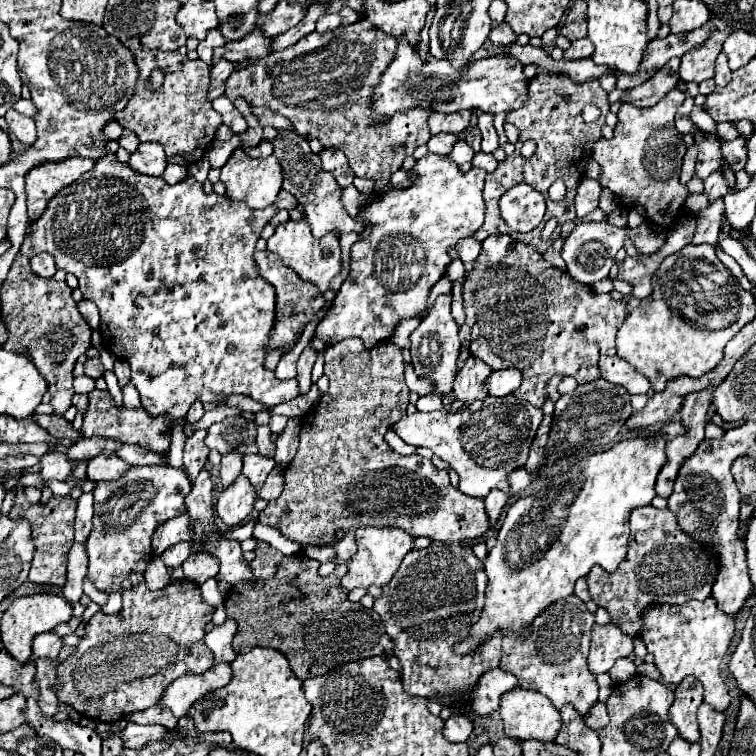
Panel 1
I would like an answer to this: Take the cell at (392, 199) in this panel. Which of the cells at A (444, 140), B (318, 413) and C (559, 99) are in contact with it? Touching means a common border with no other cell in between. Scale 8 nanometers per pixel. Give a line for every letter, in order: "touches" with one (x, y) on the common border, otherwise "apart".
A: touches (438, 154)
B: touches (361, 341)
C: touches (484, 202)

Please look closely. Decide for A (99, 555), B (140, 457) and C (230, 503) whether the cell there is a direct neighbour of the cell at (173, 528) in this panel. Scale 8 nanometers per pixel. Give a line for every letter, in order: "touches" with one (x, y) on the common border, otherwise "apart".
A: touches (158, 527)
B: apart
C: apart

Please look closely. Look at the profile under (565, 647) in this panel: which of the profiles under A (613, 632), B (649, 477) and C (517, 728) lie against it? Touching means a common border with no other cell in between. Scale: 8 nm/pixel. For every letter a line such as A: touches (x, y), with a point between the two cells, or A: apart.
A: touches (588, 653)
B: touches (536, 617)
C: touches (543, 695)

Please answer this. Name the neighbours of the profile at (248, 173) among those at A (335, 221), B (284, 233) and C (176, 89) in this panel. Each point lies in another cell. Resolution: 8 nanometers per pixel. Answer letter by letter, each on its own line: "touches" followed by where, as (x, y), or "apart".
A: touches (281, 169)
B: apart
C: apart

